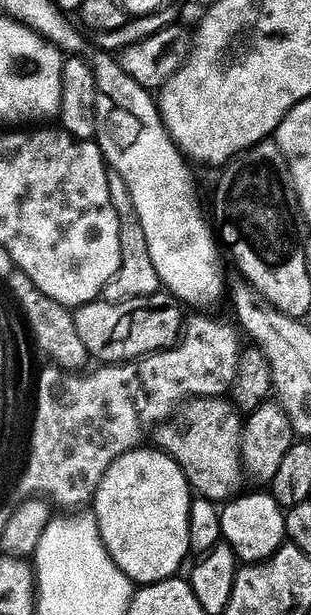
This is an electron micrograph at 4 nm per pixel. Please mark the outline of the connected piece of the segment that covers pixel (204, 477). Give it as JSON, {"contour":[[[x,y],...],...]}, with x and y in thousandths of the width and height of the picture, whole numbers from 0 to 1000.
{"contour":[[[720,646],[621,649],[588,668],[592,688],[543,685],[498,696],[498,725],[563,745],[598,782],[640,810],[678,811],[698,821],[717,820],[762,803],[772,772],[788,771],[778,743],[788,683]]]}

